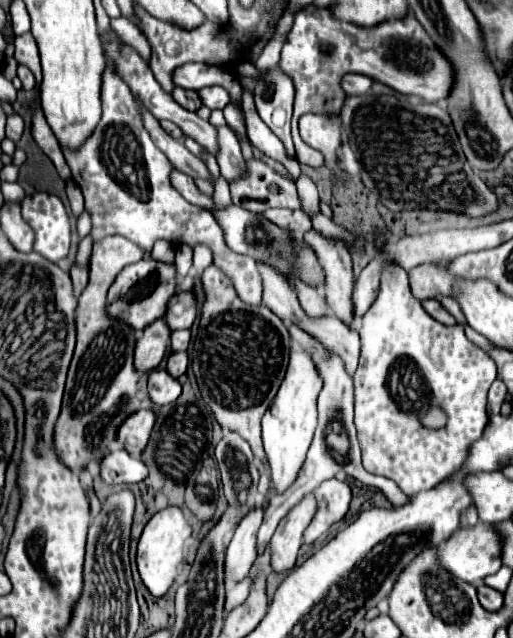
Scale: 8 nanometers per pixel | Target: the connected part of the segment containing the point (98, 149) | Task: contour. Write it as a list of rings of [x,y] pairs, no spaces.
[[[107,66],[103,74],[101,100],[103,116],[91,138],[77,152],[63,150],[73,180],[83,192],[85,210],[91,214],[93,242],[119,234],[141,246],[145,250],[145,258],[151,258],[151,250],[157,240],[181,242],[191,248],[205,244],[213,252],[213,264],[233,282],[237,296],[249,304],[263,304],[263,282],[257,262],[249,256],[231,252],[223,242],[223,234],[215,218],[177,194],[169,182],[173,166],[149,138],[149,132],[141,122],[141,110],[137,110],[137,102],[133,102],[129,86],[113,72],[111,66]]]

